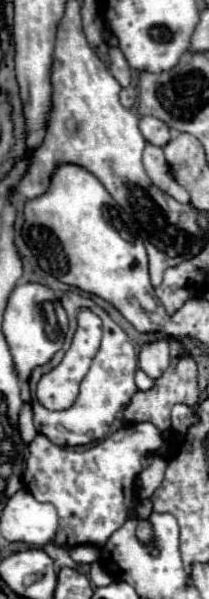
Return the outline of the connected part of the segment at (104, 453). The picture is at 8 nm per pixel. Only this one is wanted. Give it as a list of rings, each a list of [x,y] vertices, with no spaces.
[[[152,423],[126,425],[96,447],[84,451],[54,445],[48,437],[36,435],[30,443],[24,485],[38,501],[46,501],[56,507],[60,523],[54,545],[62,549],[72,549],[76,545],[102,547],[108,537],[124,525],[128,509],[134,505],[134,481],[142,471],[142,453],[158,451],[162,445],[164,437]]]

